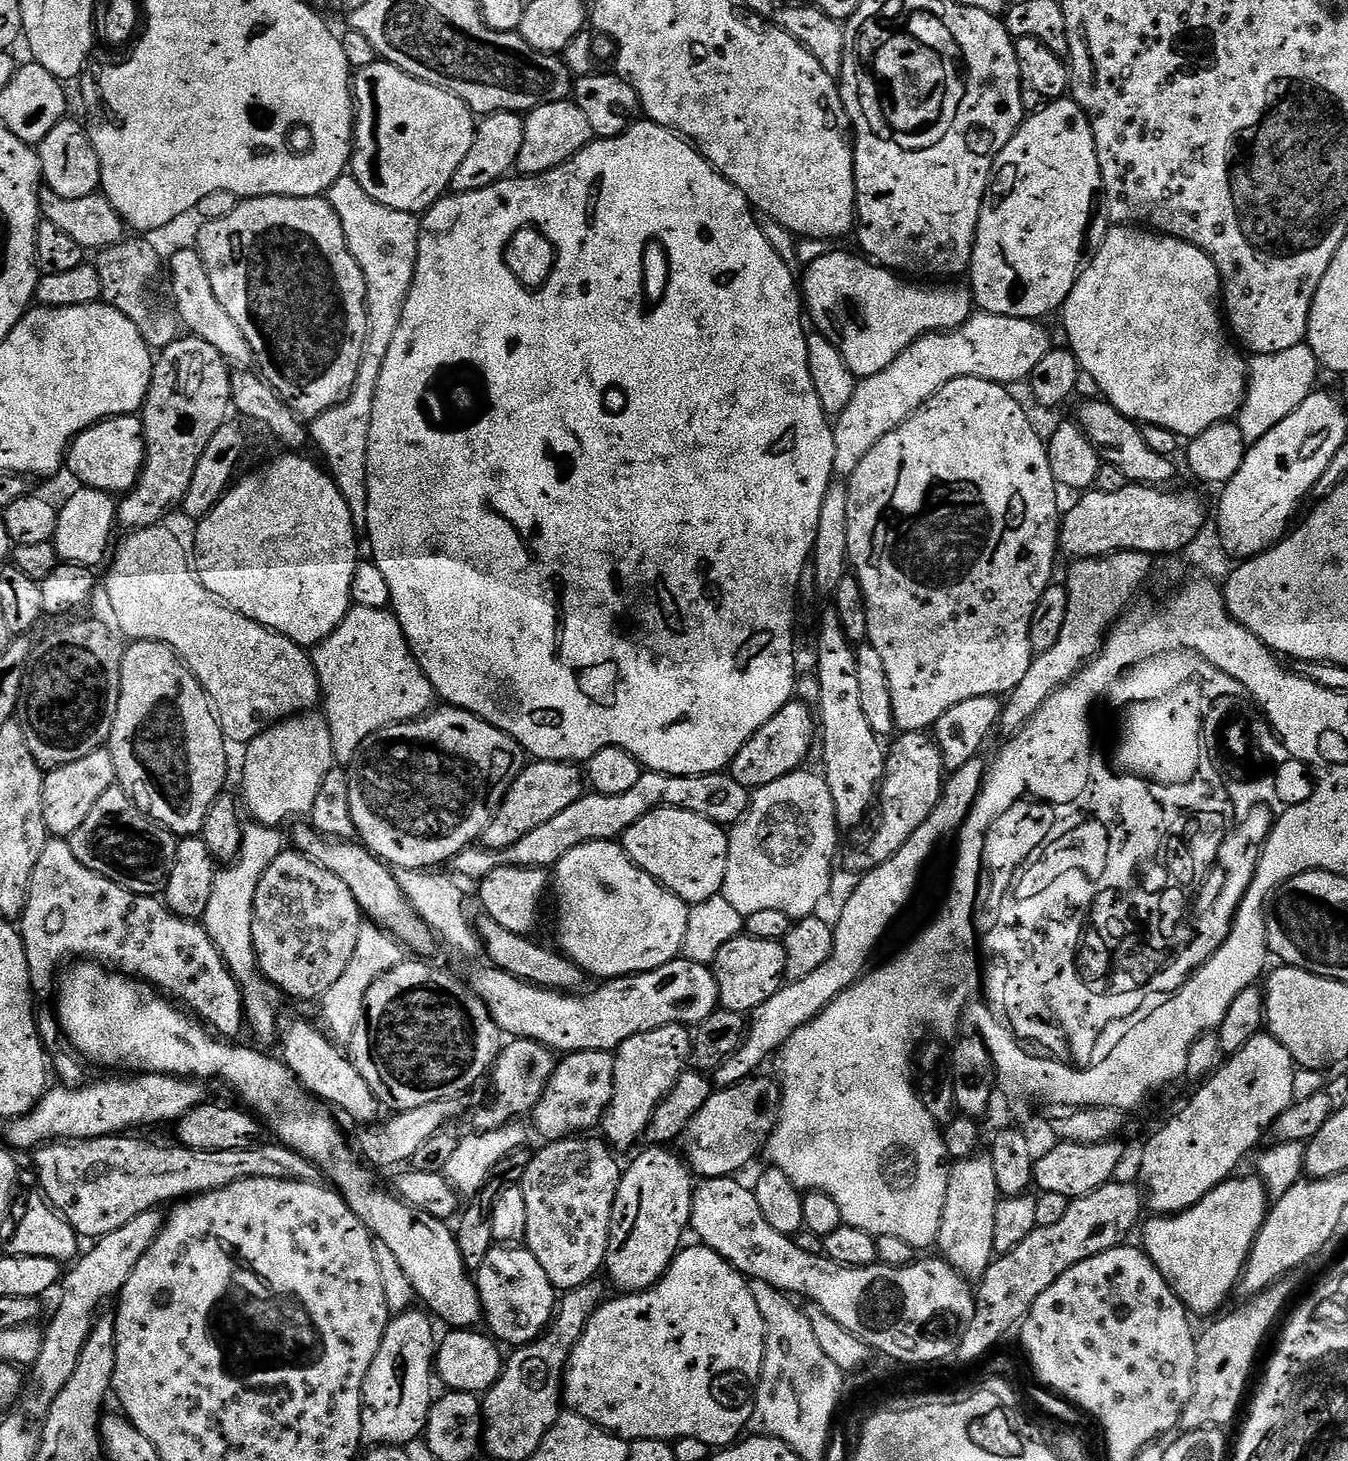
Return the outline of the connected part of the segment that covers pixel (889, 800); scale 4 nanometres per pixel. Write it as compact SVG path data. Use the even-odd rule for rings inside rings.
M927 731L900 732L892 742L892 748L890 744L886 752L884 779L880 781L878 789L880 825L877 826L876 833L873 834L872 841L868 844L868 849L861 856L852 856L848 860L849 866L856 871L856 874L869 872L871 868L876 868L882 862L886 862L886 858L898 854L898 850L902 850L903 844L906 843L906 838L910 838L910 834L914 834L914 830L918 830L918 826L922 826L922 822L926 822L926 818L930 818L930 810L934 810L934 806L938 806L938 798L944 792L946 779L944 759L935 739Z

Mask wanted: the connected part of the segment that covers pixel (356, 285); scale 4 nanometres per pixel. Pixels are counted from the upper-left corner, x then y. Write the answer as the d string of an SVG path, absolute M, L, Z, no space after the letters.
M249 196L241 199L237 208L231 210L226 217L205 220L200 226L200 233L196 236L194 247L200 253L202 262L206 262L206 274L210 274L210 286L214 286L214 298L218 298L218 302L222 302L222 307L226 309L226 314L230 314L230 318L234 318L234 323L238 326L238 330L242 330L242 335L246 337L246 342L250 342L252 358L259 375L292 407L294 414L298 414L301 420L305 422L311 422L311 420L319 421L326 410L338 406L354 390L354 378L358 378L358 366L362 362L364 347L368 341L368 291L366 290L366 278L362 274L358 262L354 262L354 254L350 254L350 246L346 242L346 234L342 230L342 222L338 218L338 214L332 209L330 202L324 196L307 196L306 198L298 198L297 196Z

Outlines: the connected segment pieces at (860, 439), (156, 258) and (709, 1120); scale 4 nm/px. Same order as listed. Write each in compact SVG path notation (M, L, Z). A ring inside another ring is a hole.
M977 311L962 327L952 332L931 332L919 336L886 370L878 370L878 374L863 377L854 390L854 398L850 398L850 406L842 410L840 416L835 417L832 433L834 434L834 473L837 477L847 478L854 470L858 470L858 462L886 438L902 422L914 415L927 400L942 386L958 378L982 378L995 384L1013 386L1019 380L1027 381L1031 377L1034 366L1038 366L1040 357L1048 353L1053 347L1052 340L1046 333L1040 332L1041 325L1035 320L1023 320L1013 316L999 316L989 312Z
M144 236L127 237L97 253L94 263L102 281L101 301L126 314L138 326L149 348L160 352L179 337L180 323L179 317L173 311L166 312L154 299L149 298L154 282L159 272L162 272L162 260L160 264L160 254L148 240L151 239Z
M750 1077L736 1085L713 1091L705 1106L687 1123L678 1144L699 1179L737 1175L767 1141L779 1117L780 1086L773 1078Z

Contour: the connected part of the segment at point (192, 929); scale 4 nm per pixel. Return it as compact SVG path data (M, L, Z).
M49 839L48 845L42 850L42 858L38 858L38 866L34 866L34 874L30 878L28 901L24 913L20 915L18 931L24 939L32 991L37 997L51 997L54 981L61 969L69 962L83 958L152 985L221 1038L236 1038L240 1031L245 1031L243 991L230 974L222 954L218 954L210 934L206 934L203 923L174 914L163 899L134 894L118 886L118 882L110 882L110 878L102 878L102 874L86 870L86 866L74 858L74 850L67 839Z

